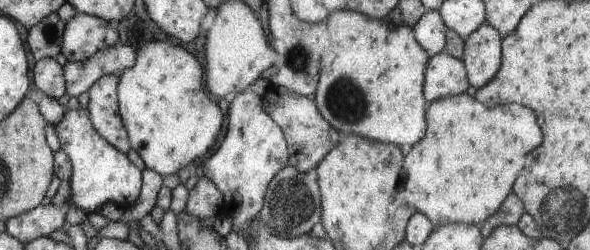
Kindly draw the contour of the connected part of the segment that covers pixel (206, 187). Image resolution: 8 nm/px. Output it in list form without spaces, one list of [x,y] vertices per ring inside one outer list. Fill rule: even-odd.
[[[206,176],[199,178],[195,187],[189,190],[189,197],[185,207],[186,212],[194,217],[204,219],[214,217],[223,207],[222,192]]]

